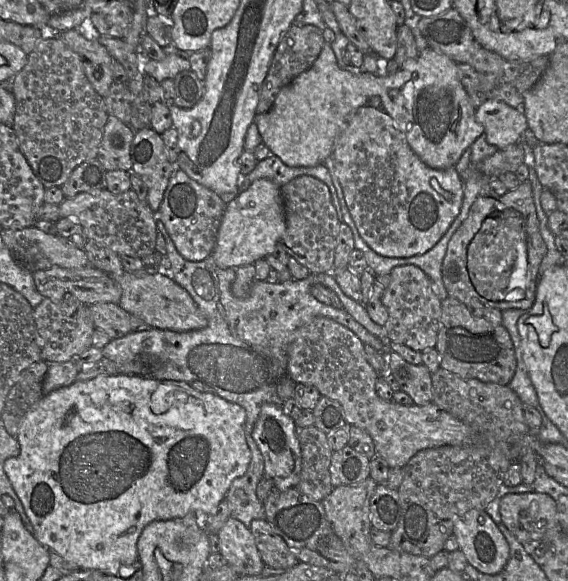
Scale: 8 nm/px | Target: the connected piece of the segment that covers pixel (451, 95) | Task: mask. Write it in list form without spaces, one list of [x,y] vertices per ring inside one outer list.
[[[324,42],[322,50],[314,64],[308,70],[302,72],[300,75],[294,78],[291,83],[284,86],[277,94],[270,110],[262,114],[257,114],[254,122],[258,126],[258,130],[262,138],[262,143],[264,143],[270,149],[273,155],[279,157],[284,164],[290,167],[312,167],[323,164],[325,159],[331,155],[338,137],[347,127],[353,115],[360,107],[367,105],[368,100],[373,96],[380,97],[383,109],[392,117],[397,128],[405,136],[411,149],[427,166],[433,169],[444,170],[454,167],[461,158],[463,152],[467,148],[471,147],[473,142],[485,132],[484,126],[475,120],[476,108],[471,103],[468,94],[466,93],[458,78],[457,63],[450,59],[448,56],[430,47],[427,47],[424,50],[421,50],[416,58],[407,60],[403,64],[403,66],[393,74],[387,74],[385,76],[376,76],[368,72],[353,74],[349,71],[341,69],[338,66],[332,47],[326,42]]]

